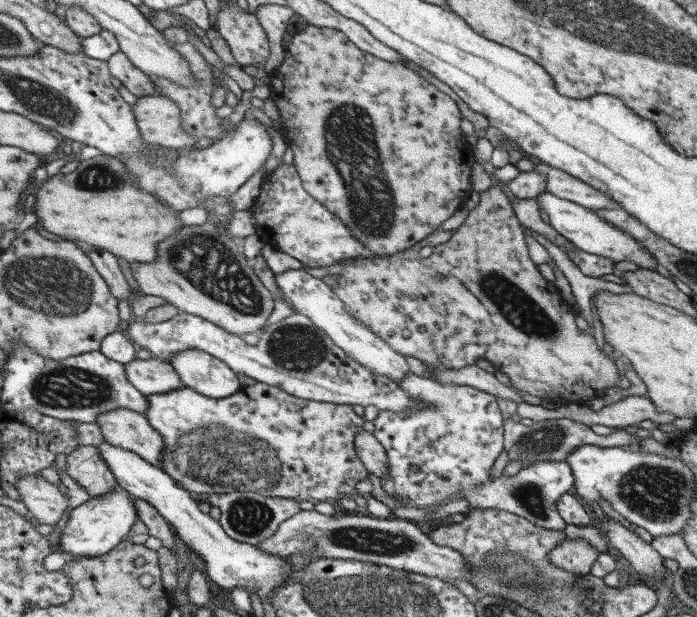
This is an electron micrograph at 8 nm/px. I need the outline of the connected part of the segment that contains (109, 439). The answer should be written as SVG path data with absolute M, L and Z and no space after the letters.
M117 408L97 414L95 423L99 425L106 444L137 454L141 460L161 469L163 438L142 414Z

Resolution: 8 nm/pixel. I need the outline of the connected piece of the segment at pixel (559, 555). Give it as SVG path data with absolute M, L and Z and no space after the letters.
M583 537L565 539L547 554L547 561L569 571L575 576L585 575L589 572L593 561L600 557L601 552L591 547L589 541Z

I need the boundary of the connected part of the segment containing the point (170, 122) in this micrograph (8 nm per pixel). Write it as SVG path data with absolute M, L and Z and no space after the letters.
M161 95L141 96L131 107L139 136L145 143L187 150L195 148L198 138L181 128L181 115L176 103Z

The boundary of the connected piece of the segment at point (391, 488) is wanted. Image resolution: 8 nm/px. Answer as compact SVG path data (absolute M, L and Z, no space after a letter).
M413 374L406 375L399 387L409 393L413 399L419 399L422 402L421 408L409 414L403 412L393 414L389 410L381 410L372 421L374 426L372 436L385 450L389 463L387 476L385 480L379 479L379 485L387 495L397 497L399 506L417 508L434 504L437 506L441 500L443 504L450 496L460 493L460 497L468 502L467 511L471 508L495 509L520 516L541 528L563 530L566 522L557 514L555 501L562 494L571 492L574 483L571 469L565 461L535 462L529 467L520 468L513 476L500 474L497 478L489 478L490 468L502 451L503 431L503 418L493 395L473 387L438 384L430 378L421 378Z

